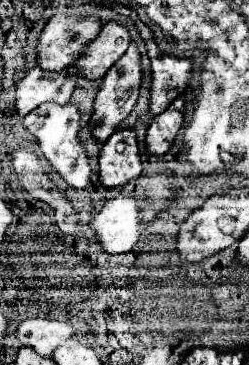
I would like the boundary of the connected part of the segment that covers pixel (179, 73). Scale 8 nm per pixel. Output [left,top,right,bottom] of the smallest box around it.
[136,25,192,115]

